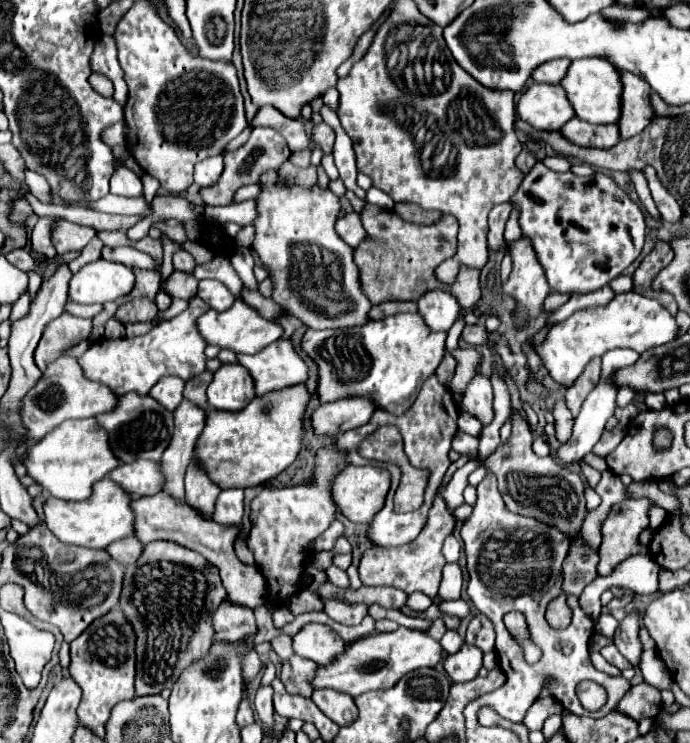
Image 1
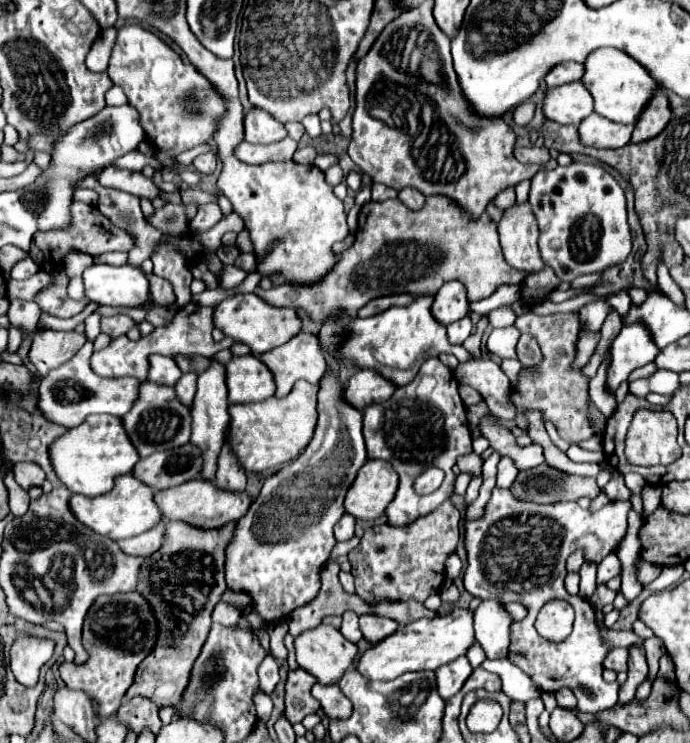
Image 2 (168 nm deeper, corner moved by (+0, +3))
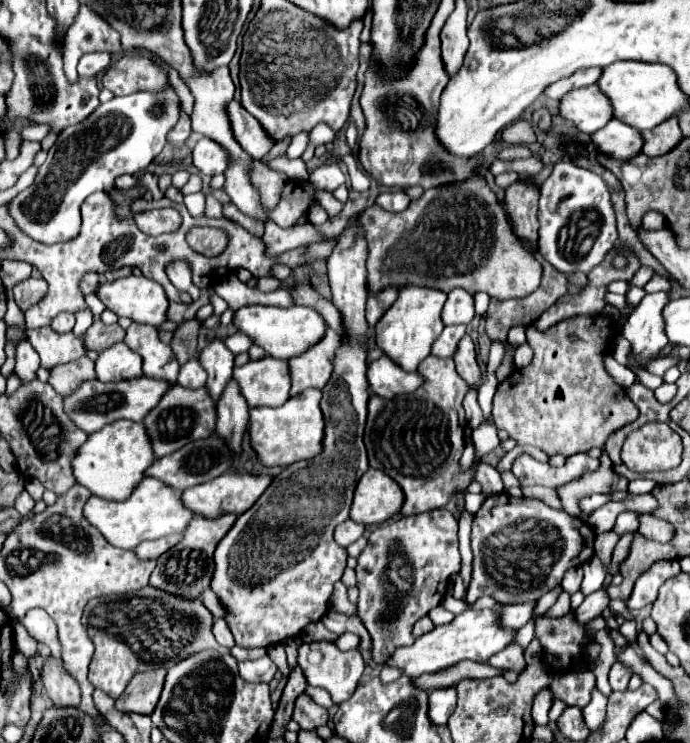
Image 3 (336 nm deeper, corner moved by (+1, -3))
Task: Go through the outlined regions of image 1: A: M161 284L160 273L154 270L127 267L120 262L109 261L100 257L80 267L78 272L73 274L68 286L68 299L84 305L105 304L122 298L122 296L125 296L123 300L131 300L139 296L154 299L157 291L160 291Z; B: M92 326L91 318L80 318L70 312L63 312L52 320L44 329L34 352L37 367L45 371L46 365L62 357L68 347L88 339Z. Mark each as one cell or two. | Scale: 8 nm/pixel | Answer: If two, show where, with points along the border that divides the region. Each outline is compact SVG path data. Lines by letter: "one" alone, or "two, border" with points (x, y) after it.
A: two, border (131, 267), (130, 269), (134, 276), (133, 286), (125, 296)
B: one

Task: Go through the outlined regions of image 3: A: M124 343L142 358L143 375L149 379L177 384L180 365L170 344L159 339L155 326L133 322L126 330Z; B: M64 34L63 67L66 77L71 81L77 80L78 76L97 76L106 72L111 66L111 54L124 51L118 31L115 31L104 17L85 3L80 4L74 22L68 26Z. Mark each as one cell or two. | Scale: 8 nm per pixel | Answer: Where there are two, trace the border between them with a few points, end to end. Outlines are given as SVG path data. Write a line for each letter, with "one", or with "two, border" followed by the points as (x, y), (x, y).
A: one
B: two, border (111, 53), (109, 51), (86, 52), (76, 65), (76, 72), (79, 75)

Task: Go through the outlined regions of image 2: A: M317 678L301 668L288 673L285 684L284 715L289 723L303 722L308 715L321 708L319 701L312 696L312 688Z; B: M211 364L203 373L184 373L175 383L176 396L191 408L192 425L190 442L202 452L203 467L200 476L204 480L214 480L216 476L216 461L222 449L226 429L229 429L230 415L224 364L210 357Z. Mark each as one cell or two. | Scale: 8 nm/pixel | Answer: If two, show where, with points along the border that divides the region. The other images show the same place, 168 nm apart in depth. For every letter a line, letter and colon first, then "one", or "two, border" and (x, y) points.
A: one
B: two, border (198, 375), (195, 392), (191, 408)

